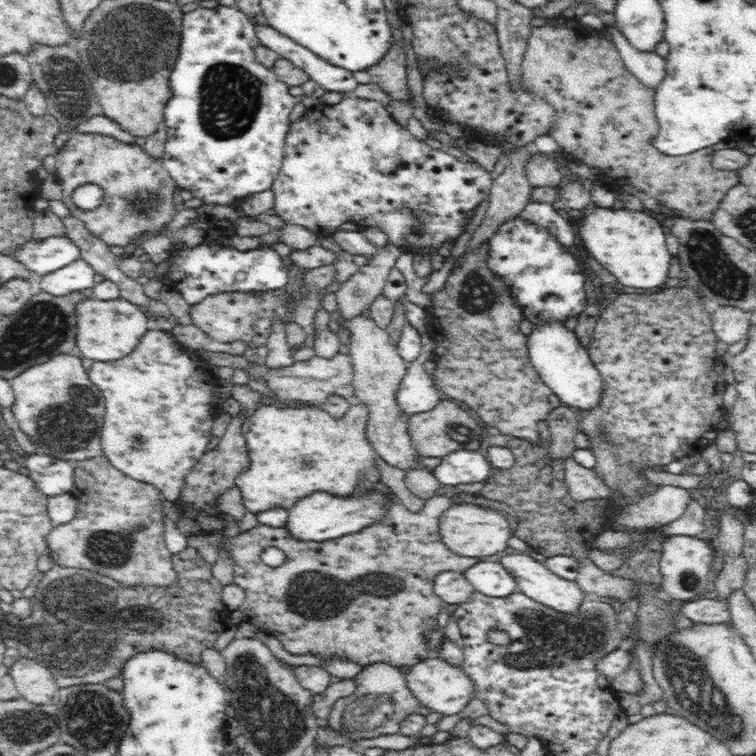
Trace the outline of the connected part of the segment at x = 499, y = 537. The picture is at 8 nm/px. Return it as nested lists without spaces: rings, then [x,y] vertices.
[[[460,503],[449,507],[440,518],[440,537],[450,551],[463,557],[480,558],[504,551],[510,538],[510,526],[498,512],[478,508],[472,503]]]

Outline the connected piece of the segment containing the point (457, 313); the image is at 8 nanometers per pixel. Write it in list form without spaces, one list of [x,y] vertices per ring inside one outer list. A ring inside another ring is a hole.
[[[476,251],[463,254],[456,261],[458,266],[452,267],[444,287],[432,293],[432,306],[425,308],[433,381],[443,397],[465,402],[488,426],[495,426],[504,435],[540,445],[540,425],[546,422],[552,409],[562,402],[551,388],[540,381],[532,366],[527,349],[527,336],[524,335],[524,330],[520,330],[520,321],[523,319],[520,309],[508,296],[505,286],[489,272],[488,265],[485,264],[486,258],[485,254],[478,254]]]

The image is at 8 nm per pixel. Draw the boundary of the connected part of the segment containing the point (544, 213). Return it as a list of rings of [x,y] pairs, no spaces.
[[[539,198],[531,200],[522,210],[521,214],[524,219],[538,223],[540,226],[548,227],[552,235],[558,239],[563,246],[571,246],[574,243],[576,234],[572,224],[568,222],[568,217],[561,213],[557,205],[544,203]]]

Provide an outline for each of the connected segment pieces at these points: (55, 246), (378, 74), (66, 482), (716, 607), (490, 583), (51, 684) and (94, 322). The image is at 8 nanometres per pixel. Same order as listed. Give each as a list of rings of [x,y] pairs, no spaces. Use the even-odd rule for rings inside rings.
[[[53,236],[45,238],[44,240],[34,240],[33,238],[24,242],[13,257],[22,265],[26,266],[26,269],[44,276],[49,272],[64,268],[71,262],[80,259],[80,249],[67,237]]]
[[[396,43],[389,56],[380,65],[365,71],[372,78],[372,83],[385,90],[392,100],[401,102],[412,100],[412,94],[407,86],[406,54],[401,44]]]
[[[40,453],[27,454],[22,470],[47,498],[72,493],[74,489],[75,467],[69,459],[58,459]]]
[[[696,598],[692,601],[685,601],[679,613],[694,623],[732,623],[727,605],[726,601],[719,598]]]
[[[478,562],[463,575],[478,593],[489,597],[503,597],[518,591],[513,577],[499,562]]]
[[[21,656],[11,665],[9,674],[20,696],[35,705],[51,703],[59,690],[50,669],[30,658]]]
[[[126,299],[91,300],[81,303],[76,313],[78,324],[75,328],[76,344],[83,357],[92,361],[118,361],[136,349],[150,328],[148,316],[139,309],[140,306]]]

